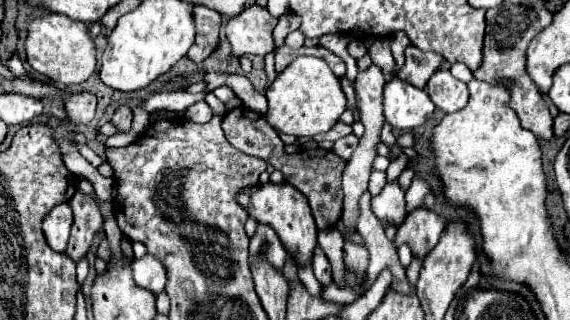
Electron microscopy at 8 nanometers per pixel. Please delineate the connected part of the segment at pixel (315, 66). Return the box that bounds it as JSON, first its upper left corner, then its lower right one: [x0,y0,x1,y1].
[266,57,346,137]

